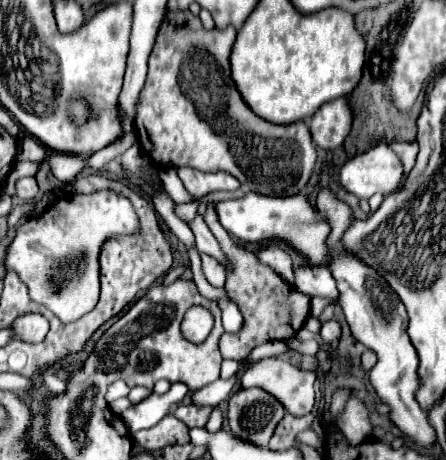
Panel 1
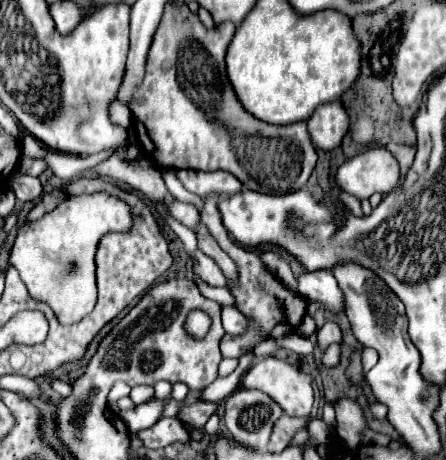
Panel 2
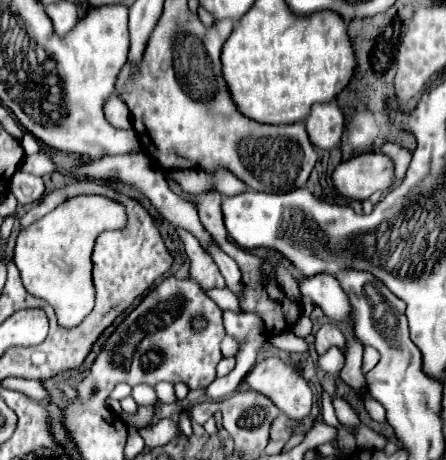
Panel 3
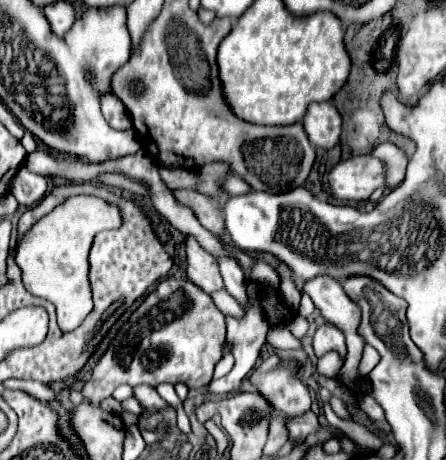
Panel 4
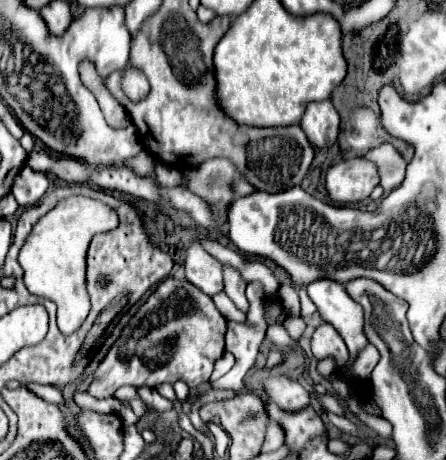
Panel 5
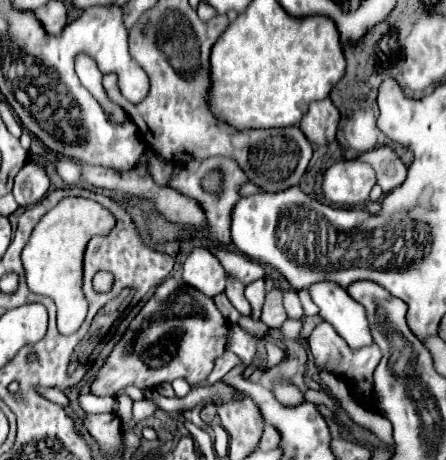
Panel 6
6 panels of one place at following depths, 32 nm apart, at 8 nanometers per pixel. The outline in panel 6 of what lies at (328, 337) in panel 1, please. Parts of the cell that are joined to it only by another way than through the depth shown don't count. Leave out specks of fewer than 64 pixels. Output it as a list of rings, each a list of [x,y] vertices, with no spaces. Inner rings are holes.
[[[322,322],[314,328],[308,344],[310,344],[310,352],[316,360],[316,366],[324,366],[332,374],[344,376],[354,386],[354,390],[360,394],[358,396],[360,402],[364,406],[370,406],[370,402],[372,402],[372,396],[370,396],[370,392],[372,392],[372,372],[374,372],[374,368],[378,366],[378,362],[382,358],[378,346],[368,346],[368,348],[360,348],[358,352],[352,352],[345,340],[338,335],[336,330],[332,328],[332,324],[328,324],[328,322]]]

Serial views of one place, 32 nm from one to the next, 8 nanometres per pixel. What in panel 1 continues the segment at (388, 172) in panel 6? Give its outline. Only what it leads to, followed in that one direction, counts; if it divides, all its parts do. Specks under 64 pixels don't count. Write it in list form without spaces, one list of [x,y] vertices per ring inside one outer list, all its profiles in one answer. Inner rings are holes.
[[[394,142],[390,144],[392,150],[400,156],[406,174],[412,170],[412,166],[416,164],[416,156],[418,156],[418,144],[416,142]]]

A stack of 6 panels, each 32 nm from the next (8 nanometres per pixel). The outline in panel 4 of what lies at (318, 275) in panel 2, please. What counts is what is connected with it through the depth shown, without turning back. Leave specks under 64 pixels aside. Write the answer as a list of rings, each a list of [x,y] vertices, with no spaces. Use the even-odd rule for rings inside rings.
[[[316,276],[314,280],[308,280],[304,286],[302,286],[302,292],[306,292],[312,302],[316,304],[316,308],[322,312],[322,316],[336,324],[344,336],[346,336],[346,346],[348,346],[348,354],[346,354],[346,362],[338,374],[338,378],[344,382],[344,384],[364,384],[364,378],[362,374],[358,372],[358,364],[360,364],[360,358],[362,358],[362,348],[364,348],[364,340],[360,338],[358,334],[358,322],[360,322],[360,312],[356,308],[356,304],[346,296],[346,292],[342,290],[342,284],[338,280],[334,280],[332,276]]]

